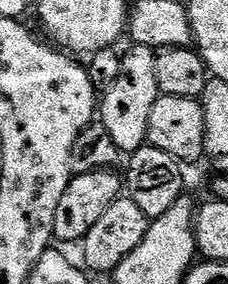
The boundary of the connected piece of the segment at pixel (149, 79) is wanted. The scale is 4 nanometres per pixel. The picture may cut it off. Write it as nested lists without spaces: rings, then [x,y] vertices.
[[[133,45],[129,50],[124,50],[119,79],[115,79],[115,83],[104,90],[99,101],[100,124],[111,135],[111,139],[115,139],[115,147],[119,147],[122,154],[131,155],[147,144],[151,113],[160,96],[157,53],[151,47],[142,45]]]

